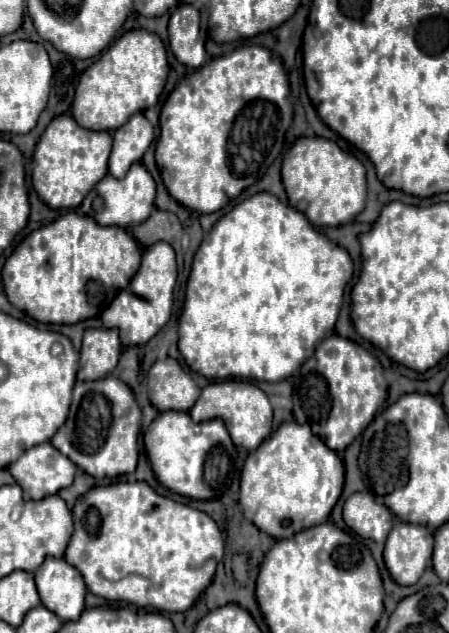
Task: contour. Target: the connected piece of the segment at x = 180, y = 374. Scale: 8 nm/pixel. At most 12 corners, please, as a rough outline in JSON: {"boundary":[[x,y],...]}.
{"boundary":[[173,357],[147,375],[157,411],[189,411],[201,389]]}

